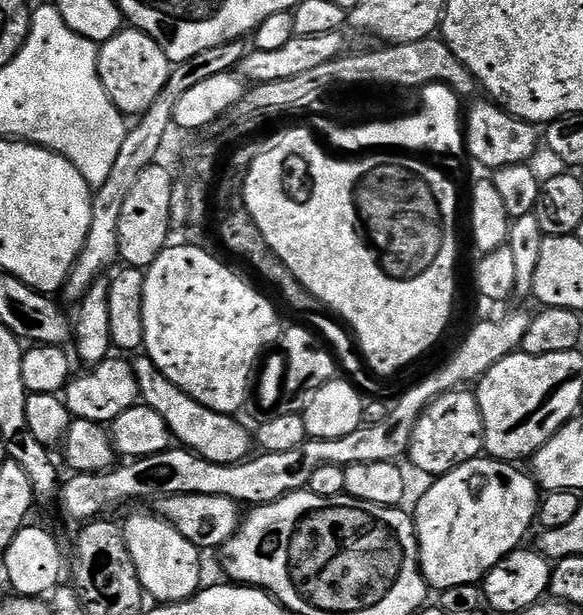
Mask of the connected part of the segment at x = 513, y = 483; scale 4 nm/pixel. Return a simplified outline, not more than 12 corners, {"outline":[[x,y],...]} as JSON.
{"outline":[[469,460],[412,508],[422,576],[478,584],[535,527],[540,489]]}

